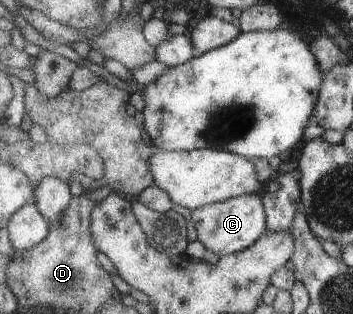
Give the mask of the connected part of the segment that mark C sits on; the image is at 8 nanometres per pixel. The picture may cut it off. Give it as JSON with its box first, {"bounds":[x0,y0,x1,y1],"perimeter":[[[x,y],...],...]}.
{"bounds":[191,194,269,257],"perimeter":[[[247,194],[224,202],[201,206],[191,211],[191,221],[198,240],[219,257],[236,254],[251,247],[269,230],[268,216],[261,194]]]}

